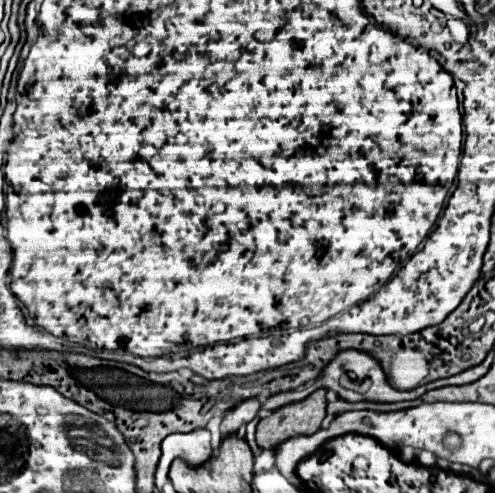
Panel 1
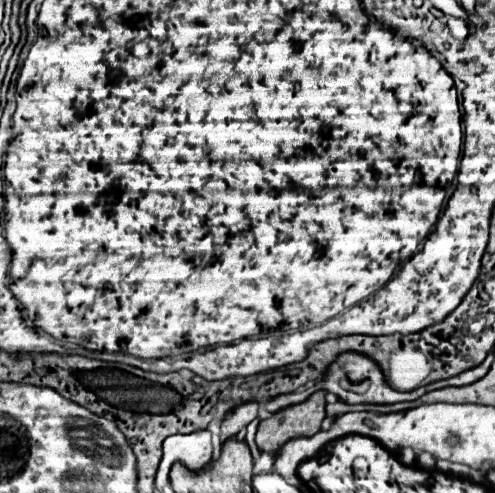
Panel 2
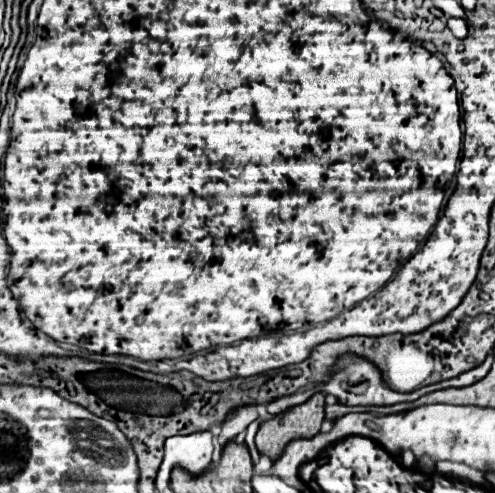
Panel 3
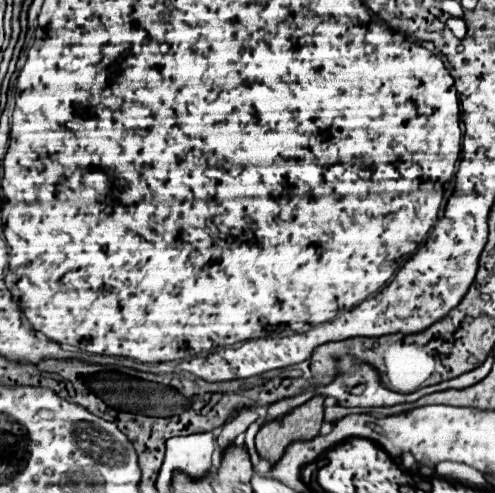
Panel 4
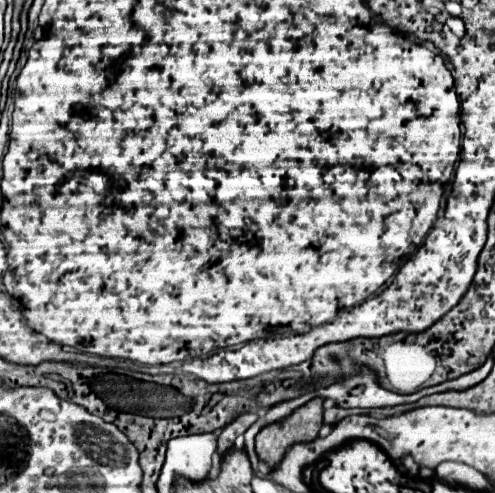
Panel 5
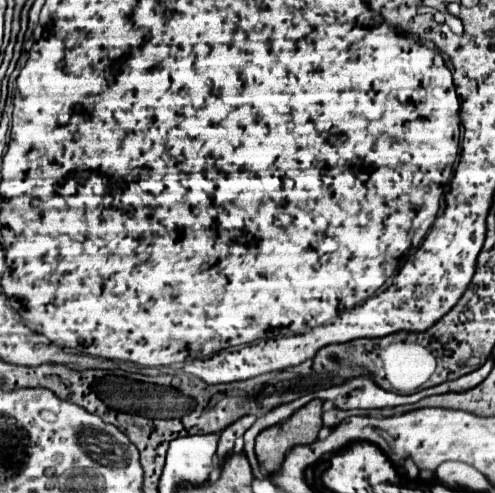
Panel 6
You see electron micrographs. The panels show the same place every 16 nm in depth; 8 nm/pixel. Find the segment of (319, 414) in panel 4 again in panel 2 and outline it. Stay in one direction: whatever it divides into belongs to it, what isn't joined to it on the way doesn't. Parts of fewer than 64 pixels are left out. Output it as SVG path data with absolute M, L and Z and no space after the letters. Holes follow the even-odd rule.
M314 392L306 402L268 416L258 426L256 446L260 448L260 452L276 456L276 452L280 452L280 444L286 444L288 440L300 436L314 436L326 416L324 408L324 392Z

